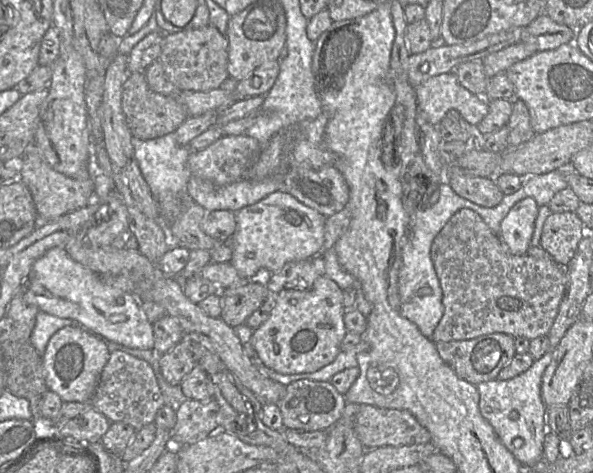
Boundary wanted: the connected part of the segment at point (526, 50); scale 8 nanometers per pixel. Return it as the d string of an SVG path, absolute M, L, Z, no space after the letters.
M518 42L491 53L483 58L483 66L486 75L491 78L506 70L513 64L522 61L537 52L533 43Z

